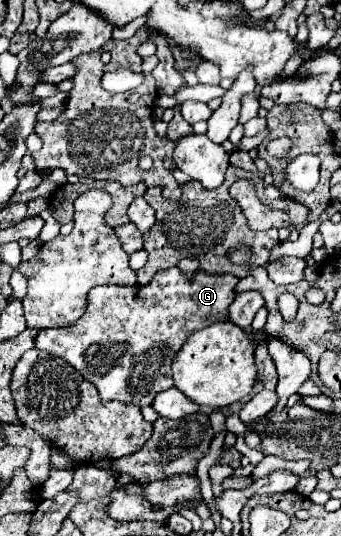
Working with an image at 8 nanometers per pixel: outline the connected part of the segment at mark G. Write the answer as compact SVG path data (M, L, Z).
M169 268L165 272L157 272L157 276L147 286L97 286L89 294L89 306L79 320L69 326L41 330L35 340L35 346L67 360L73 368L77 368L87 382L97 386L103 402L119 400L125 404L133 402L139 408L151 406L153 398L159 392L173 386L171 362L173 356L181 350L181 346L187 342L187 338L193 332L207 328L209 324L227 320L227 308L235 300L237 282L239 278L231 274L209 276L201 270L195 274L193 280L187 280L179 268Z

